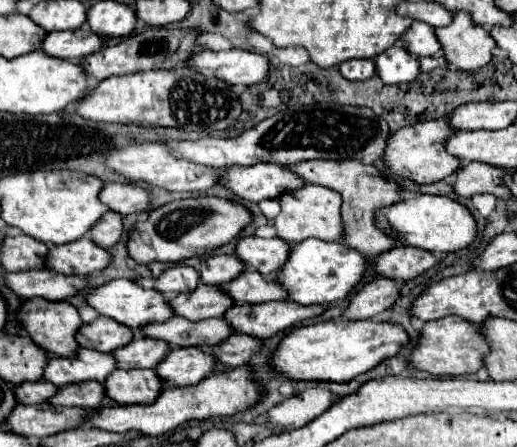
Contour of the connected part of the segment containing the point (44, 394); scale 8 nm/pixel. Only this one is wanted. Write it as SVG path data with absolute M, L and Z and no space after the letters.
M40 379L34 383L22 383L16 387L16 399L26 405L38 405L38 403L48 403L48 397L56 393L56 385Z

